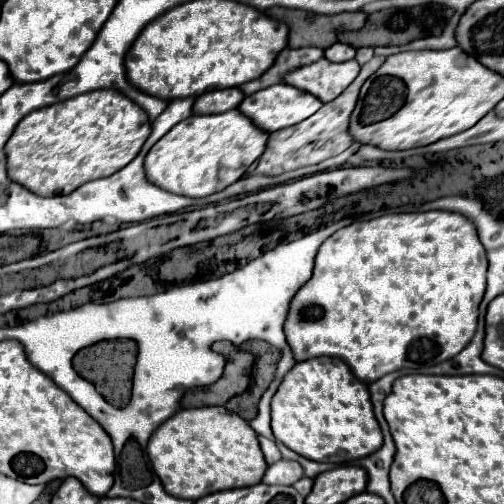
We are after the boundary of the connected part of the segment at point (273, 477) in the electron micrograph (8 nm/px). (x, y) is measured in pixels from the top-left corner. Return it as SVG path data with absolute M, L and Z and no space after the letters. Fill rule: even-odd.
M280 459L278 463L274 463L266 469L262 481L268 485L294 485L300 477L304 477L300 463Z

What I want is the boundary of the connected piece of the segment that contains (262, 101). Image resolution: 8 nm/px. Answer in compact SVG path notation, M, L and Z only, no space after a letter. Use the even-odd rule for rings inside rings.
M278 83L278 85L270 85L266 89L260 89L254 95L244 97L238 111L244 117L248 117L258 129L262 129L266 133L272 133L272 131L278 131L278 129L284 129L284 127L290 127L290 125L296 125L296 123L304 121L306 117L314 115L320 107L322 107L322 103L318 99L314 99L314 95L310 95L306 91L300 91L296 87L290 87L286 83Z

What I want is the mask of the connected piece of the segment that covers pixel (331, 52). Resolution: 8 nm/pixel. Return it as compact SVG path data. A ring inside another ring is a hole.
M334 43L332 47L328 47L328 49L324 51L324 57L326 57L328 61L332 61L332 63L350 61L350 59L354 59L354 55L356 55L356 49L350 47L350 45L346 45L346 43Z

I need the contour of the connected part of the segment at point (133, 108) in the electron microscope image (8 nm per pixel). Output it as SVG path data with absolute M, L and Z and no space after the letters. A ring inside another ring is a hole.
M98 89L26 115L6 143L8 177L28 191L54 197L126 167L150 135L144 109L120 91Z

